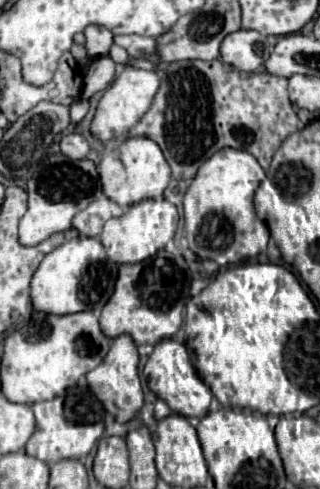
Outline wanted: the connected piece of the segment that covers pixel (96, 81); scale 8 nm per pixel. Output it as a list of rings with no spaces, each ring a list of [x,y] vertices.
[[[104,56],[104,58],[96,58],[92,62],[92,66],[86,70],[84,74],[84,86],[82,86],[82,98],[92,98],[94,94],[106,90],[110,86],[110,82],[114,80],[114,60]]]

